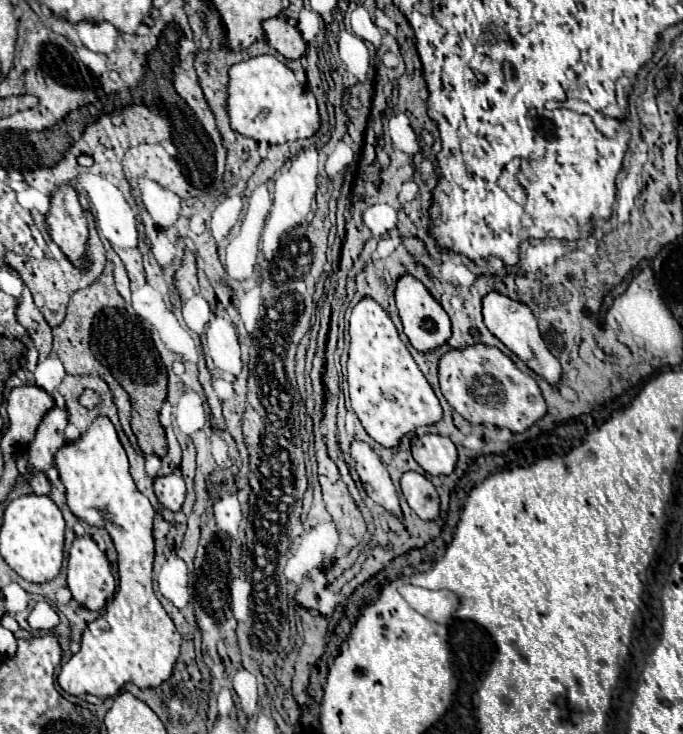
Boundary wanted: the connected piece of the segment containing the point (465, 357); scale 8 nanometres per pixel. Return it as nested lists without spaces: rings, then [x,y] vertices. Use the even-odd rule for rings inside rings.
[[[476,344],[464,350],[450,350],[440,360],[438,376],[444,398],[470,424],[492,424],[520,434],[546,414],[546,402],[536,380],[522,374],[498,348]]]

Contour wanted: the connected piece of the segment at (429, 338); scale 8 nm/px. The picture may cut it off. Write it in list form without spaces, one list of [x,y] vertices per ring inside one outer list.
[[[402,276],[396,286],[396,308],[404,326],[404,334],[408,336],[412,348],[418,352],[434,352],[440,346],[444,346],[450,338],[450,318],[444,312],[444,308],[430,296],[426,286],[412,276]]]

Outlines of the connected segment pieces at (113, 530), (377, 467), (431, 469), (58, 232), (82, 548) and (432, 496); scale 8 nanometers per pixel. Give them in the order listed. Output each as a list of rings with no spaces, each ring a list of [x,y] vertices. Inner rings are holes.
[[[98,416],[80,440],[64,444],[58,450],[56,468],[66,486],[68,506],[74,516],[90,526],[108,530],[118,550],[120,572],[118,592],[106,606],[106,612],[84,630],[80,652],[62,666],[58,684],[72,696],[94,694],[100,698],[116,696],[126,682],[132,682],[138,688],[156,688],[172,676],[182,644],[182,638],[156,598],[152,584],[152,522],[156,512],[150,500],[136,488],[128,472],[126,450],[106,416]]]
[[[354,442],[350,446],[350,454],[356,460],[356,470],[360,474],[360,480],[364,484],[366,494],[376,504],[380,504],[384,510],[388,510],[390,514],[402,518],[396,488],[390,480],[390,474],[386,470],[386,466],[378,458],[378,454],[364,442]]]
[[[428,434],[428,436],[416,438],[412,444],[412,454],[414,454],[414,460],[430,476],[452,474],[456,460],[458,460],[454,442],[446,436],[438,436],[438,434]]]
[[[70,184],[60,186],[52,194],[46,224],[52,240],[60,246],[60,250],[68,256],[68,260],[76,264],[76,268],[86,272],[90,268],[90,260],[86,256],[88,220],[78,202],[78,192]]]
[[[76,538],[70,548],[68,588],[80,606],[94,612],[102,610],[114,594],[116,582],[110,562],[92,538]]]
[[[406,472],[400,480],[402,494],[408,500],[410,508],[422,518],[422,520],[436,520],[440,514],[440,498],[436,488],[430,480],[426,480],[422,474]]]

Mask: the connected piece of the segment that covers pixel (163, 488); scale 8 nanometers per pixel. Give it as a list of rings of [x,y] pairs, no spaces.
[[[180,470],[168,474],[168,476],[162,476],[162,478],[156,478],[154,482],[154,492],[156,492],[156,498],[172,512],[178,512],[184,504],[184,480],[182,480],[182,474]]]

